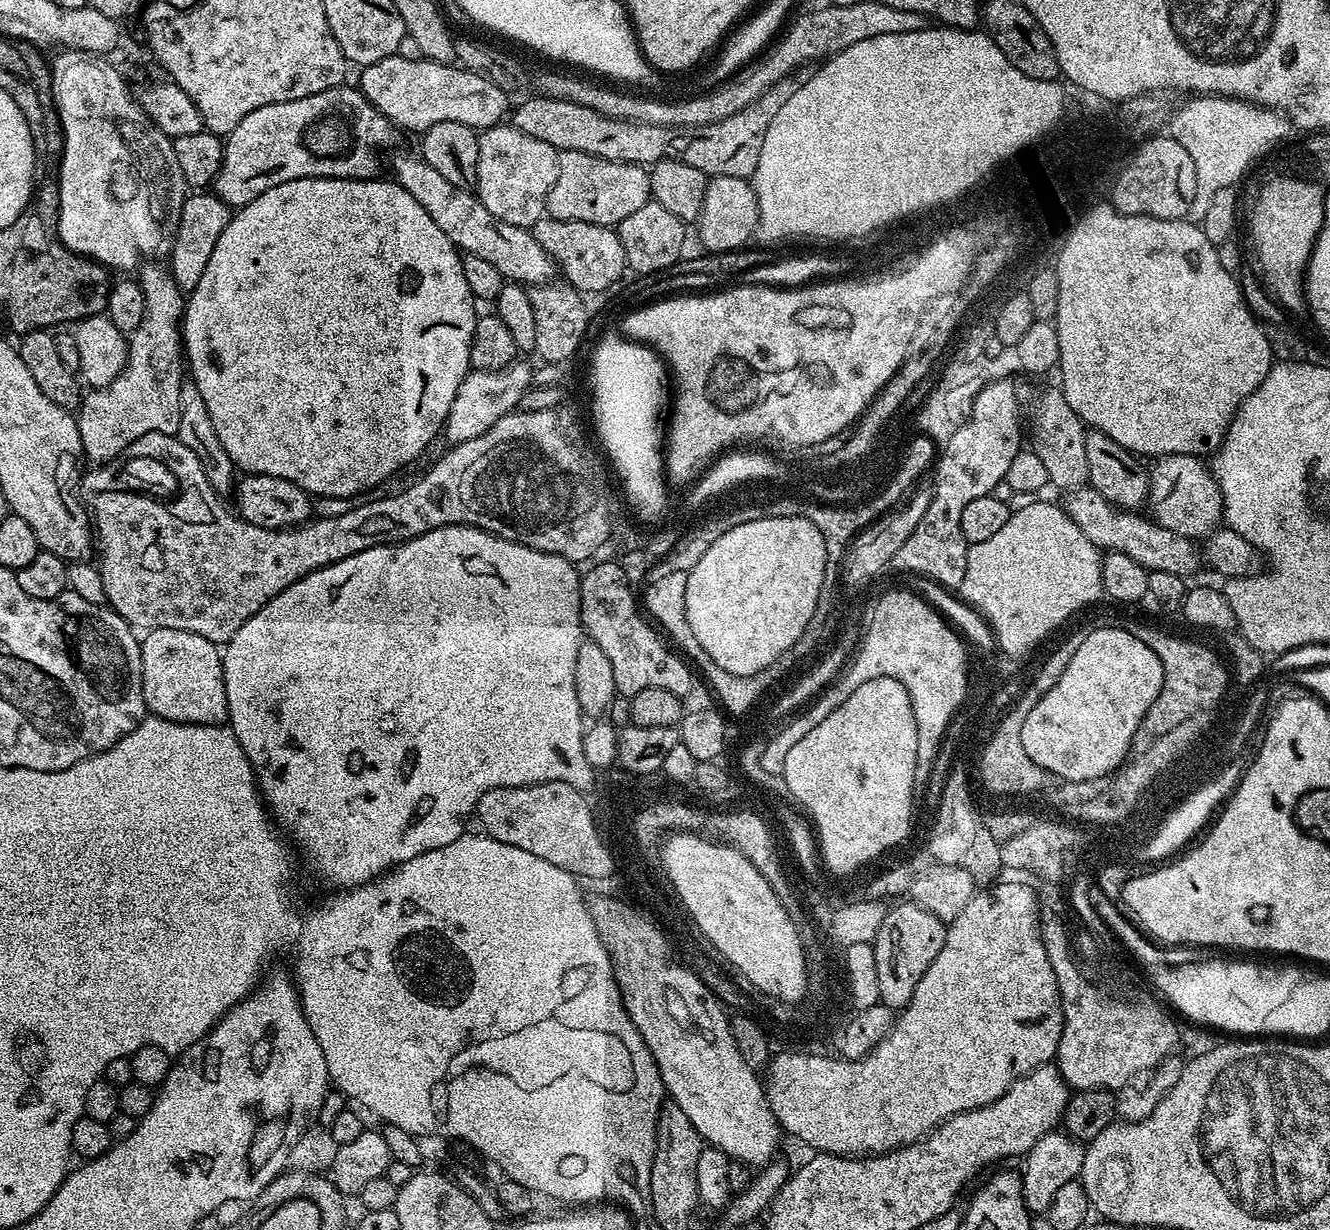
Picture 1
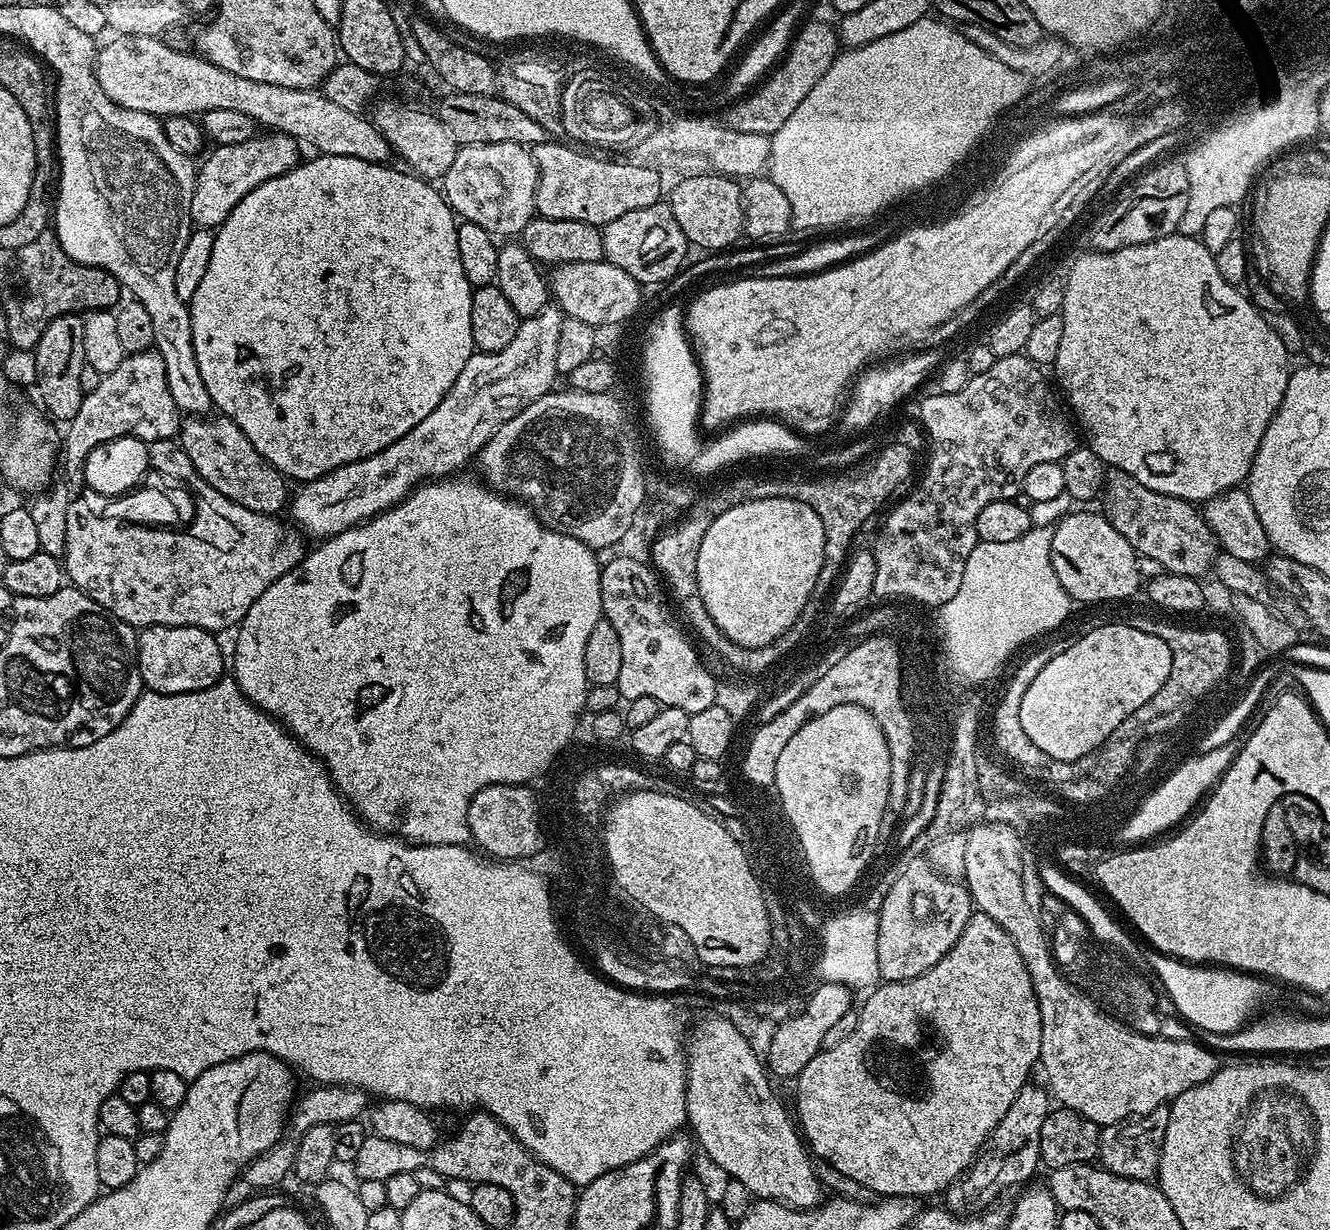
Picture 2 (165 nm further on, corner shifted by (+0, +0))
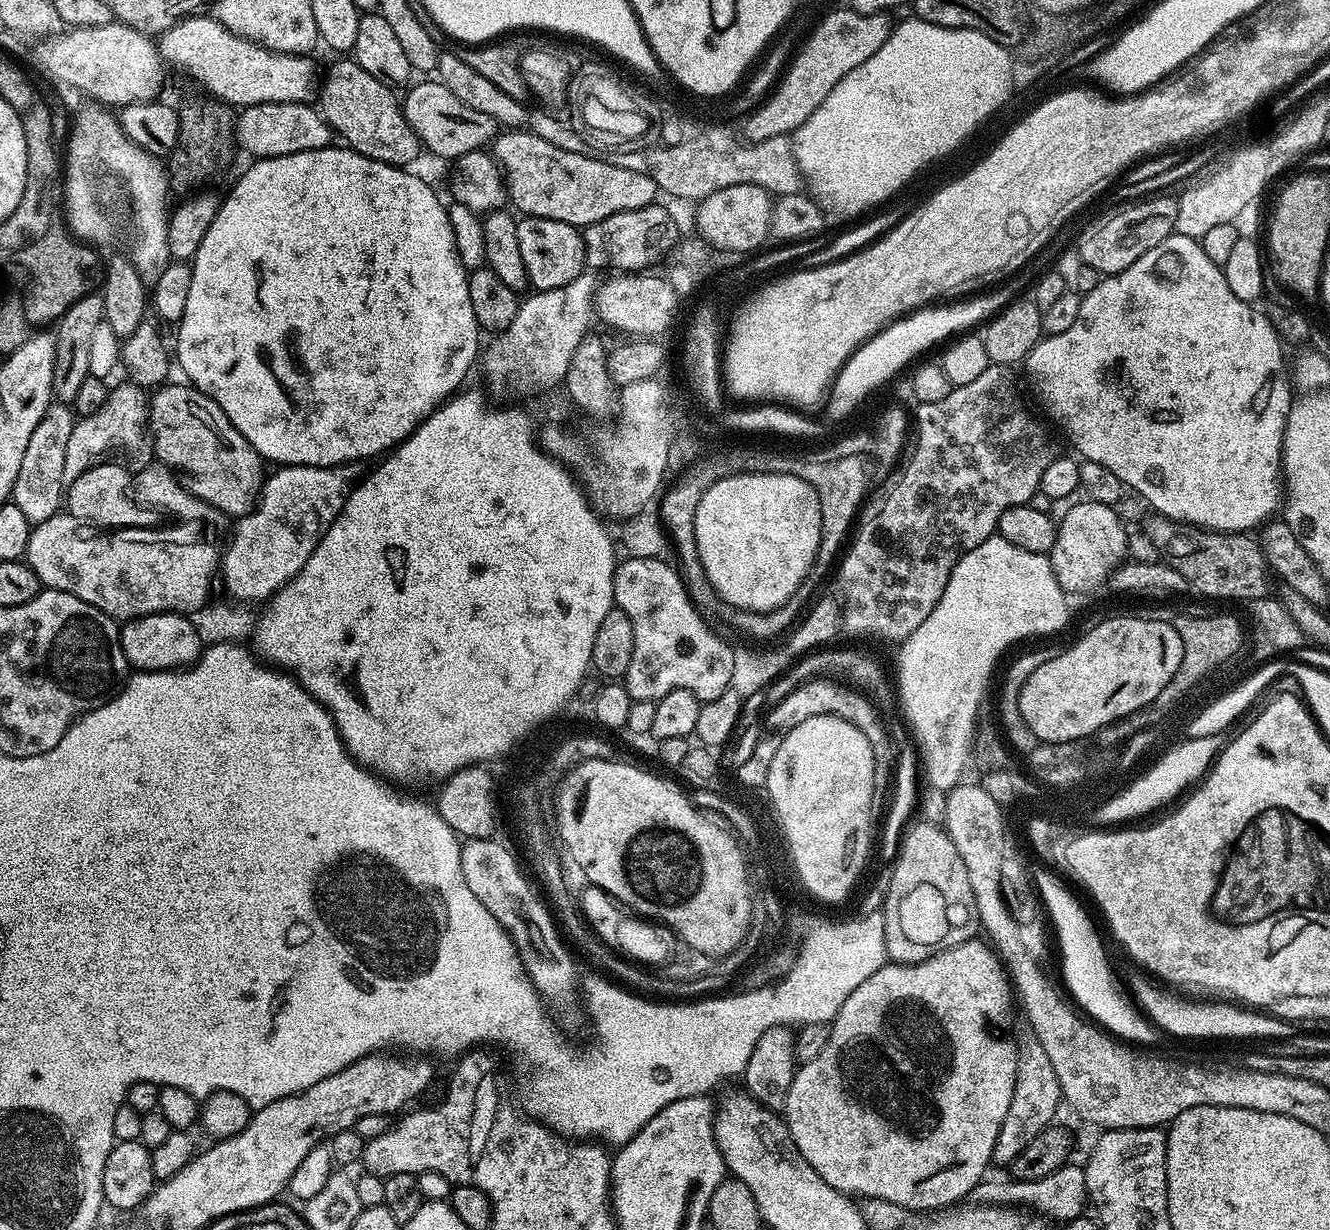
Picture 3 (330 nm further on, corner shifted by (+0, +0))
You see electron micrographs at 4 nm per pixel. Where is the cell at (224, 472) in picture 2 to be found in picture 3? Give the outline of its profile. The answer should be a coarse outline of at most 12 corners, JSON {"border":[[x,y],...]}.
{"border":[[187,382],[155,389],[153,457],[217,512],[252,511],[264,460]]}

